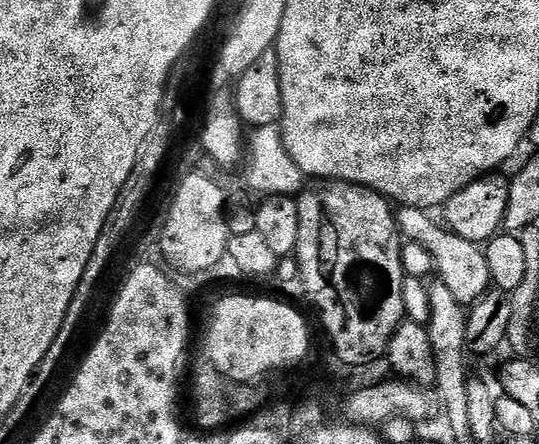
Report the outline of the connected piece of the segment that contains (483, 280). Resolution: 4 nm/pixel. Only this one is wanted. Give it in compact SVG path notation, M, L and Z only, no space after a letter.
M412 205L402 206L397 213L400 234L410 244L420 245L429 254L434 272L439 272L438 280L449 289L457 303L464 307L476 305L493 289L489 275L489 259L484 246L477 241L461 239L461 235L452 233L438 220L435 222L431 216L426 209L418 209Z

